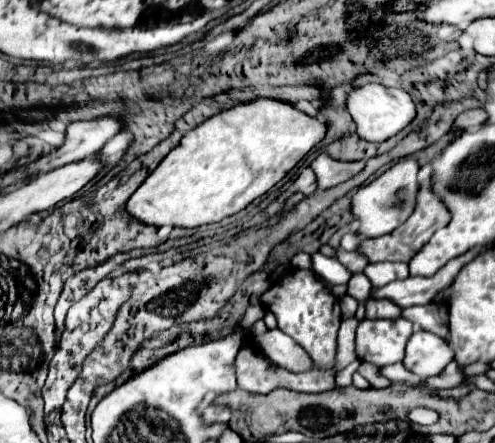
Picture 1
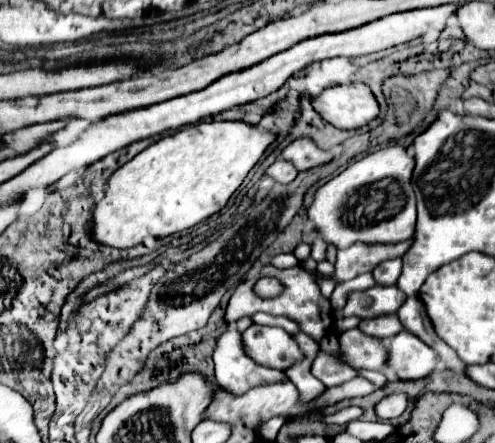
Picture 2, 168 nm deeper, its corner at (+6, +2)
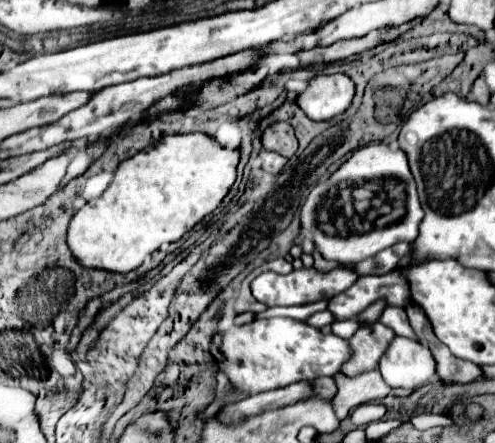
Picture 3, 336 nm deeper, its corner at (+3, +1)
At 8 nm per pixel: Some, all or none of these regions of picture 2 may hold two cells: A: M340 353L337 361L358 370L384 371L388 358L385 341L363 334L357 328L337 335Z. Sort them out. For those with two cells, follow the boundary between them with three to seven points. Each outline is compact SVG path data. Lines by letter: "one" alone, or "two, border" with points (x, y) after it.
A: one

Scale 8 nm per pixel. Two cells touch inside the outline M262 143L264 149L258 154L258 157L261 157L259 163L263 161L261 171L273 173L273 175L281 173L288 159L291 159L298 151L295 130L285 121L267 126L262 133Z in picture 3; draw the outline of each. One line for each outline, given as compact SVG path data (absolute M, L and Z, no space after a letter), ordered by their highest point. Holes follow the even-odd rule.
M285 121L267 126L262 133L263 148L291 159L298 151L298 140L295 130Z
M262 149L258 157L261 157L259 163L263 161L263 169L261 171L273 173L273 175L281 173L288 162L287 158L283 157L283 155L279 155L279 153L275 153L274 151L267 151L266 149Z

